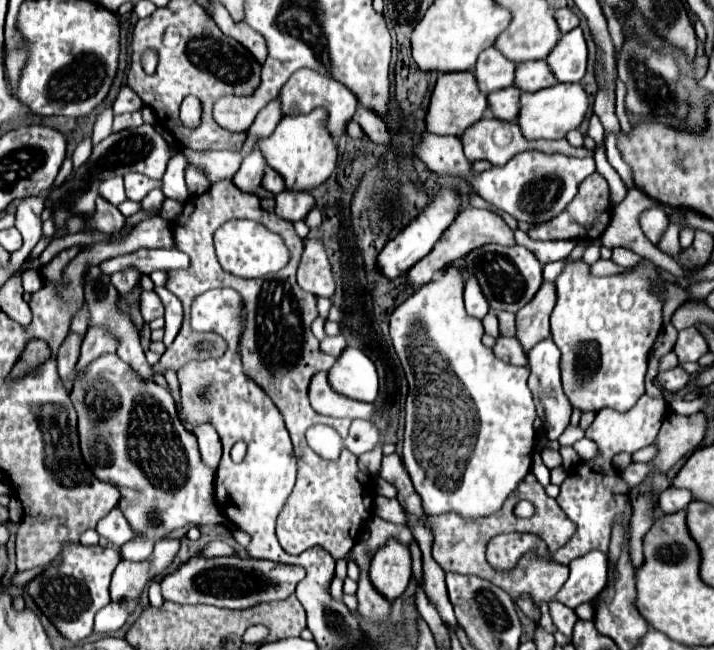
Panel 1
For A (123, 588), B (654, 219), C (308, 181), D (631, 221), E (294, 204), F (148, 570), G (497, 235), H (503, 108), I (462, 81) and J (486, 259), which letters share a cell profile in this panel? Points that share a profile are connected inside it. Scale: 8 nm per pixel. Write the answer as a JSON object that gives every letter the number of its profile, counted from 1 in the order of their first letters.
{"A":1,"B":2,"C":3,"D":4,"E":5,"F":1,"G":6,"H":7,"I":8,"J":9}

